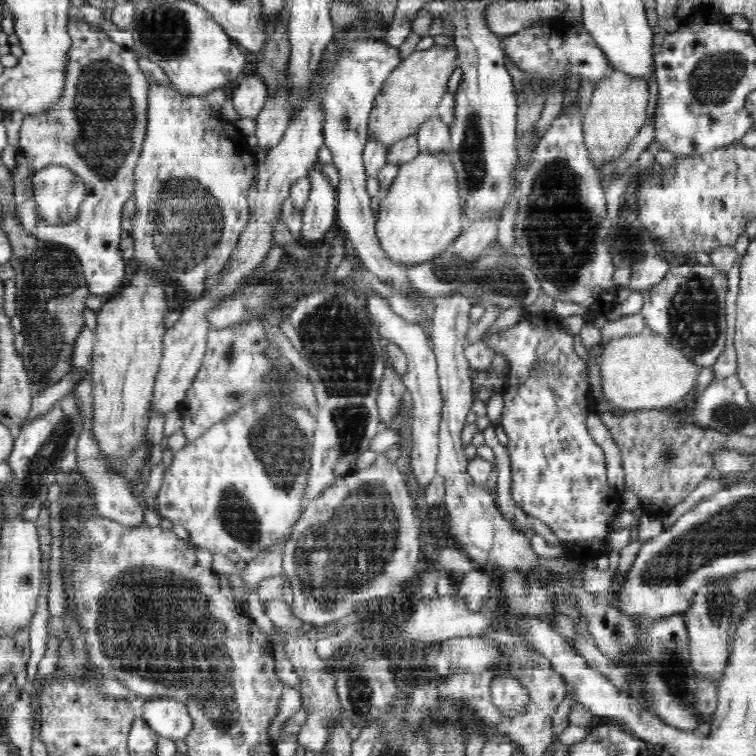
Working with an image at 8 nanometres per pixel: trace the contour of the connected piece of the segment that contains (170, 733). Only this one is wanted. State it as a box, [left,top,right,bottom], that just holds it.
[138,696,192,740]

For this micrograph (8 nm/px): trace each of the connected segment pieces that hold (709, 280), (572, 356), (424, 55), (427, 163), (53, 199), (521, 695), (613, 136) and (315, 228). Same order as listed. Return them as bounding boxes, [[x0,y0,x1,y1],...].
[[640,260,727,368],[482,317,622,558],[369,45,457,149],[374,152,461,268],[32,163,86,225],[490,676,527,715],[584,70,650,171],[301,161,337,243]]

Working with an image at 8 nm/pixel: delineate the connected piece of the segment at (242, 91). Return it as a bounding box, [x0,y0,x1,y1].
[232,78,268,118]

